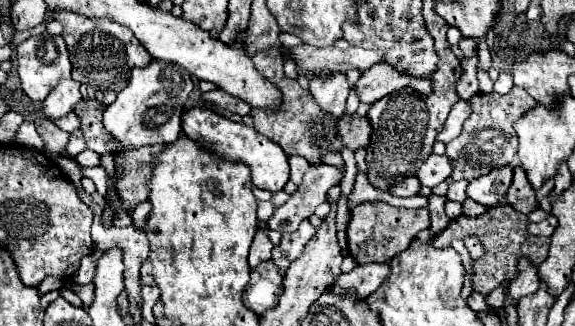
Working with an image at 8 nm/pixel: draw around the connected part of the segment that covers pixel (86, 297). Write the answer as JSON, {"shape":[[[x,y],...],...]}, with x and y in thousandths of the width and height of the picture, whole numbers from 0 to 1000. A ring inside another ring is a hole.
{"shape":[[[118,865],[118,883],[125,883],[139,908],[139,920],[146,926],[146,939],[157,939],[157,926],[163,920],[163,871],[160,865],[157,871],[146,871],[146,877],[129,871],[129,865]]]}

